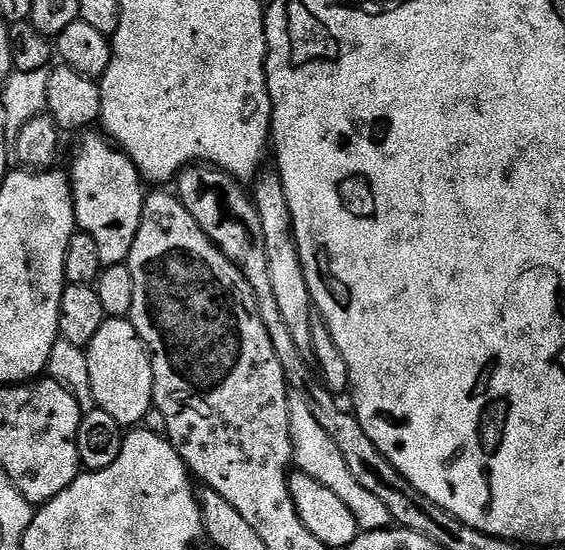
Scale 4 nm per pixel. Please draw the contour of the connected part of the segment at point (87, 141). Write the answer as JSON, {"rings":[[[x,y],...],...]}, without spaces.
{"rings":[[[83,132],[78,135],[75,147],[71,150],[71,195],[75,201],[75,225],[82,233],[93,236],[97,244],[97,252],[101,256],[101,264],[105,266],[121,266],[126,263],[133,248],[133,240],[137,240],[137,232],[143,215],[145,201],[144,179],[140,178],[139,170],[129,156],[118,146],[112,144],[102,133]]]}

